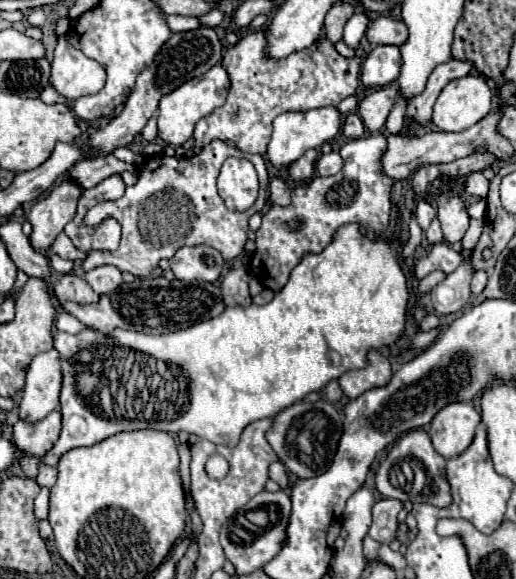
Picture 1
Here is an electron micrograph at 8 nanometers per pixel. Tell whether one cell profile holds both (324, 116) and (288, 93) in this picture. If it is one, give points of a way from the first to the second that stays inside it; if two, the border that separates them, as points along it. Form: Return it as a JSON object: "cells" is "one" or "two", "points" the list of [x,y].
{"cells":"two","points":[[266,155],[272,135],[273,119],[281,113],[287,111],[308,111],[328,106],[337,108]]}

